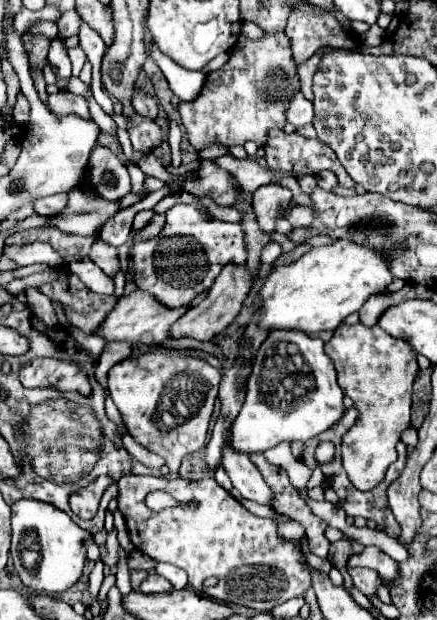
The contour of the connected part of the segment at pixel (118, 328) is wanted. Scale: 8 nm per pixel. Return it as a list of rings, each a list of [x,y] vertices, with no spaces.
[[[132,292],[130,296],[122,296],[116,306],[112,308],[112,312],[104,318],[104,322],[96,328],[94,334],[102,336],[106,340],[106,344],[110,342],[128,342],[132,346],[136,344],[146,344],[146,346],[162,346],[162,342],[172,340],[170,336],[170,326],[186,312],[188,308],[176,308],[176,310],[168,310],[162,304],[156,304],[156,300],[152,300],[146,292]]]

